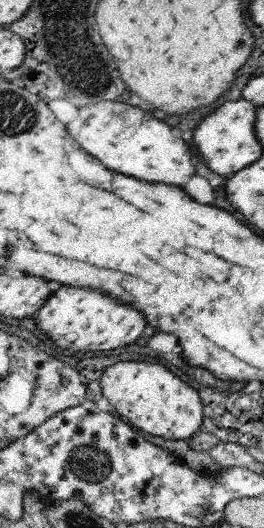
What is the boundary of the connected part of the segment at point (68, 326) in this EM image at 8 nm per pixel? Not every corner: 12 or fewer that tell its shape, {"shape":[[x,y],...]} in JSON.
{"shape":[[62,287],[35,317],[63,349],[141,343],[145,315]]}

